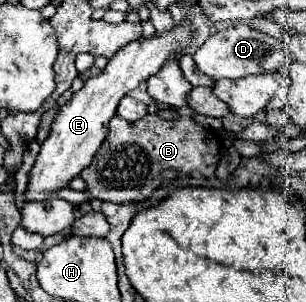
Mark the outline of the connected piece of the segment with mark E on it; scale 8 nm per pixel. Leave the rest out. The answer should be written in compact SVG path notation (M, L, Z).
M182 23L174 27L168 33L154 35L152 39L138 39L136 43L130 43L128 47L120 49L104 67L104 71L98 77L90 77L80 91L72 95L72 99L60 107L58 115L52 121L50 135L42 143L42 149L38 153L38 159L28 175L28 189L24 193L24 199L36 199L36 201L48 201L56 195L56 189L66 187L68 181L84 167L88 167L100 149L102 141L108 135L108 123L116 115L116 107L120 99L136 89L142 81L146 81L150 75L156 75L160 67L172 57L180 55L184 47L192 43L192 29L188 23Z

